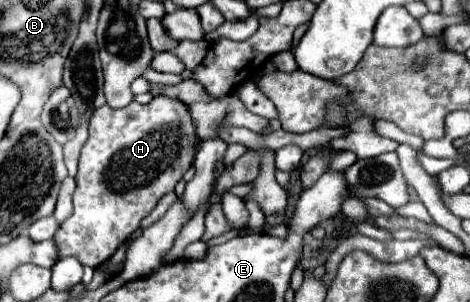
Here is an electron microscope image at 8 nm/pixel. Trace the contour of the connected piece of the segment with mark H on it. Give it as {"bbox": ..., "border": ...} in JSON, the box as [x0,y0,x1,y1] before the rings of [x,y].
{"bbox":[55,97,195,269],"border":[[[155,97],[147,105],[131,101],[123,109],[111,109],[109,105],[95,109],[89,121],[89,139],[81,149],[79,171],[75,177],[77,181],[77,189],[73,195],[75,211],[65,223],[61,223],[61,227],[55,233],[59,257],[75,255],[83,265],[89,265],[93,269],[105,263],[117,251],[117,247],[139,229],[141,219],[155,209],[157,201],[165,193],[171,193],[175,189],[177,181],[191,167],[193,155],[195,155],[195,125],[189,117],[187,107],[177,99]]]}

